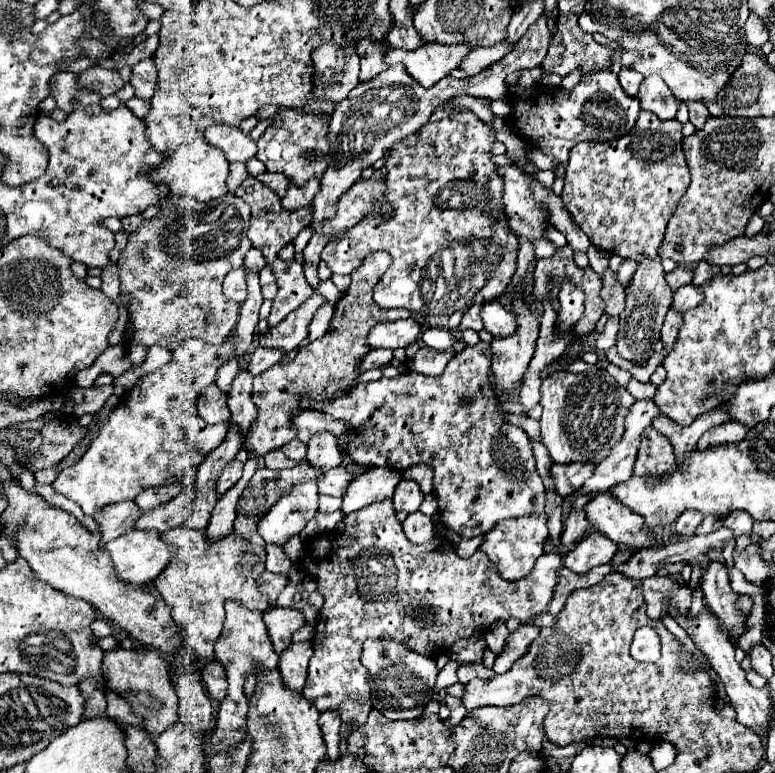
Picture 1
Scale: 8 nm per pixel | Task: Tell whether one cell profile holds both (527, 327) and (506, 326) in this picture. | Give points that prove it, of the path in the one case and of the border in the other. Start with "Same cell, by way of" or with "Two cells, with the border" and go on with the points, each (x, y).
Two cells, with the border (494, 337), (507, 338), (508, 336), (513, 336), (516, 333), (516, 330), (518, 330), (518, 321), (516, 315), (513, 313), (511, 309)

